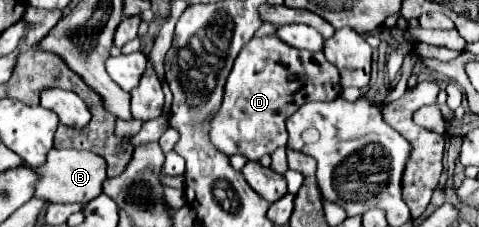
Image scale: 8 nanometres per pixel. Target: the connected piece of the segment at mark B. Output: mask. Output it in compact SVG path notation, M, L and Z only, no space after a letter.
M56 150L48 152L46 164L36 168L38 182L34 188L34 198L46 200L50 204L86 204L102 192L102 182L106 178L106 164L104 158L96 156L94 152L78 152L78 150Z

